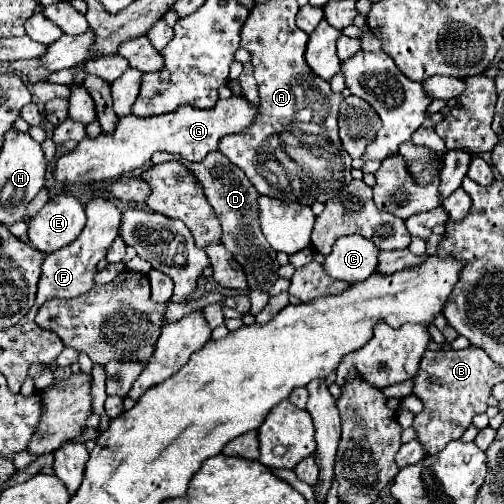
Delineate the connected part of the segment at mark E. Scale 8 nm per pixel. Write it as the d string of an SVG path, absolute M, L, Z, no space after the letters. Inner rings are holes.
M58 194L28 220L28 238L44 254L74 242L86 224L84 206L70 194Z

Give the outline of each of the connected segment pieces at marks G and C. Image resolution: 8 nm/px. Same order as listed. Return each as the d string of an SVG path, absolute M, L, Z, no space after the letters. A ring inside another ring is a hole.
M232 94L228 100L218 100L212 108L200 110L190 104L176 108L176 112L160 114L152 118L136 118L124 116L120 118L116 130L112 134L100 134L96 140L84 138L76 150L56 160L54 178L64 184L74 182L94 182L116 178L126 172L142 168L154 152L172 152L182 154L186 160L204 160L204 156L218 148L220 140L228 134L244 132L258 116L258 108L254 108L244 96Z
M342 236L324 260L324 272L336 280L362 282L376 270L378 248L362 236Z

